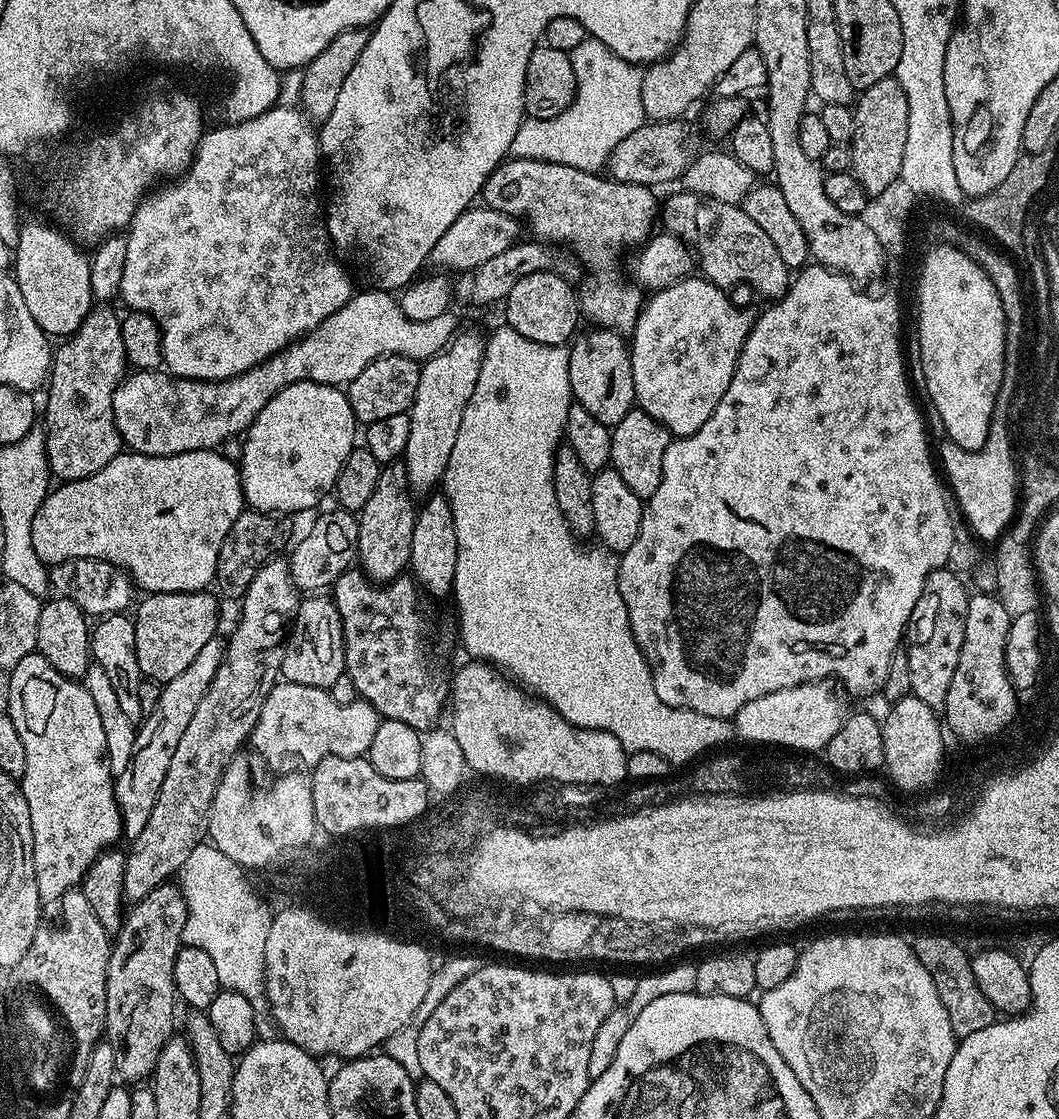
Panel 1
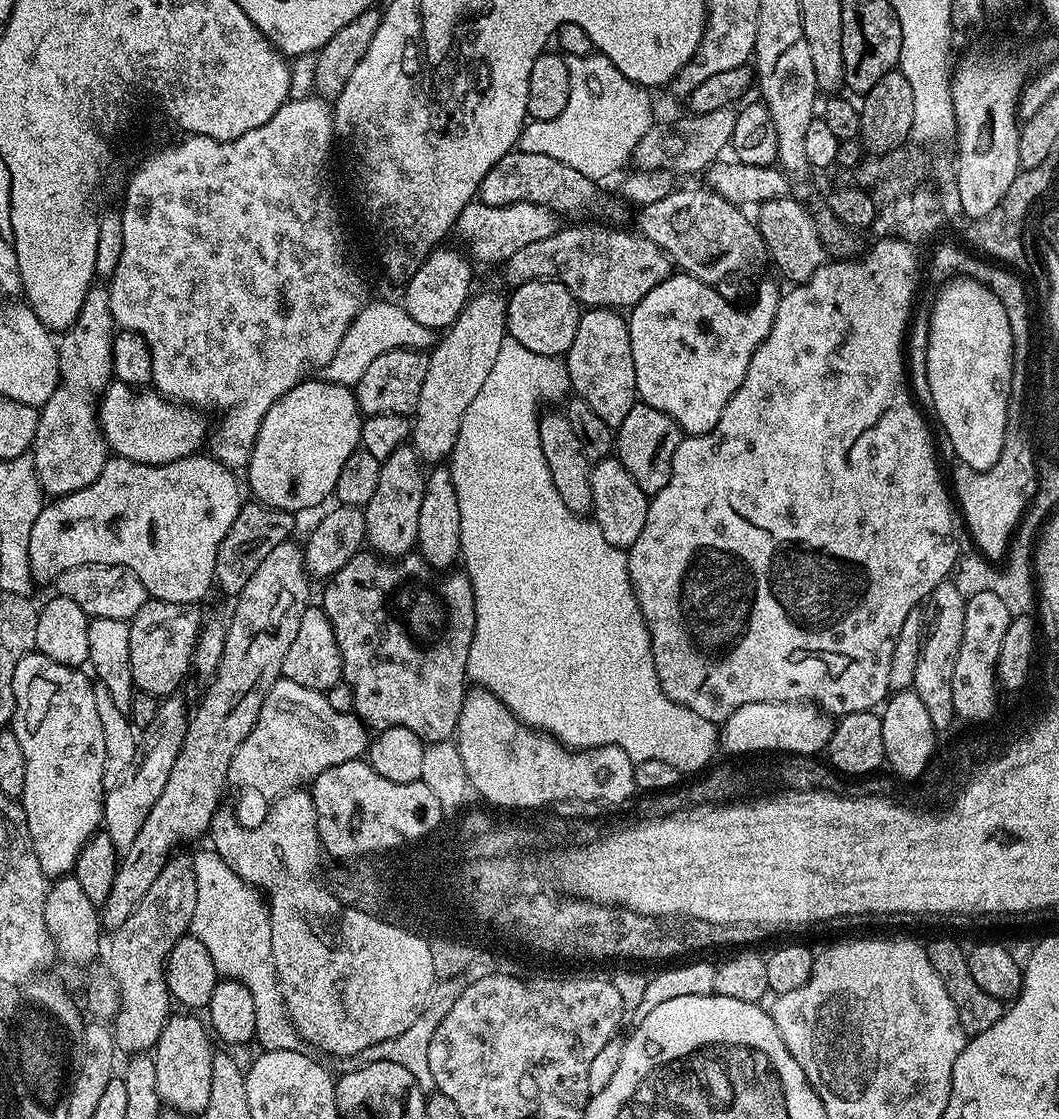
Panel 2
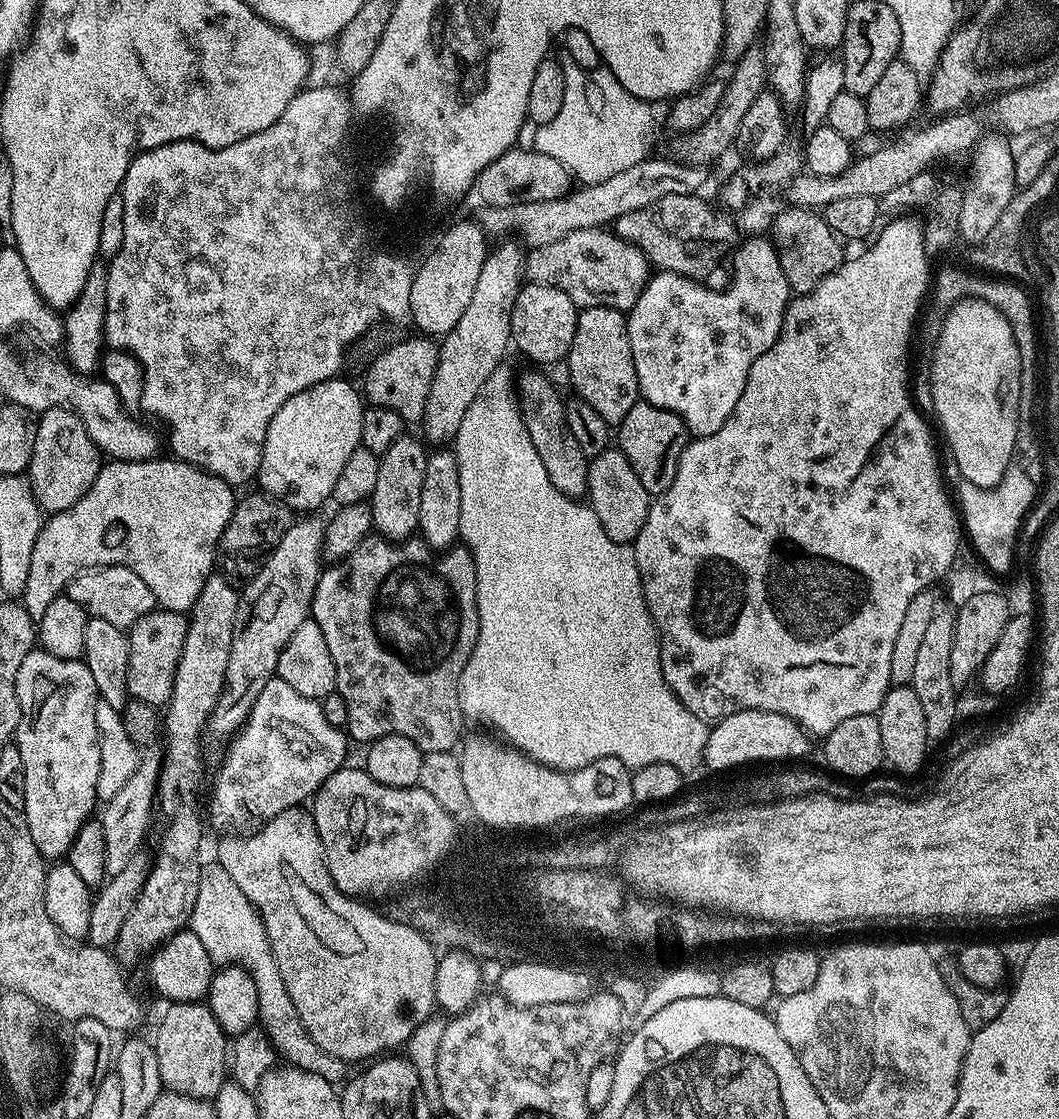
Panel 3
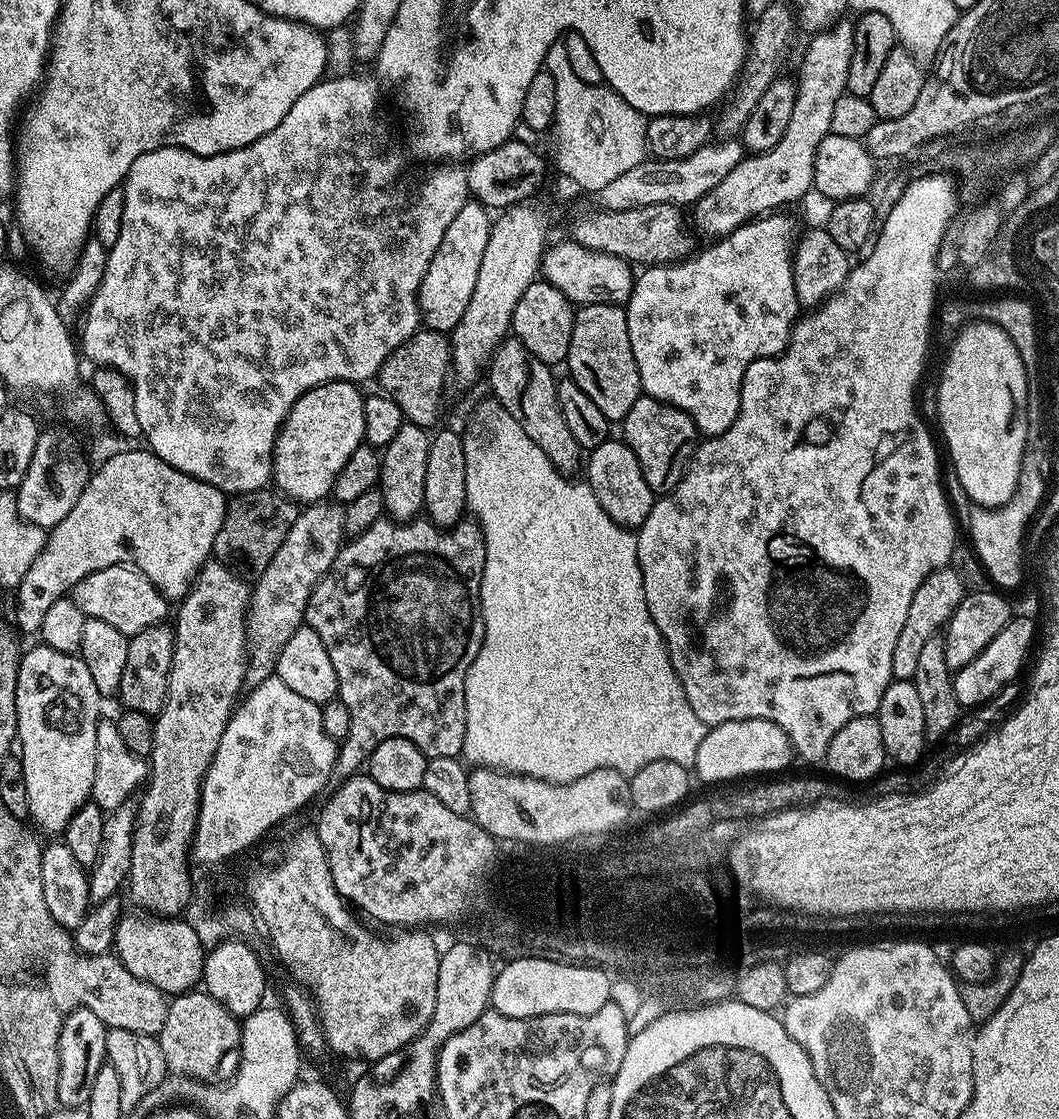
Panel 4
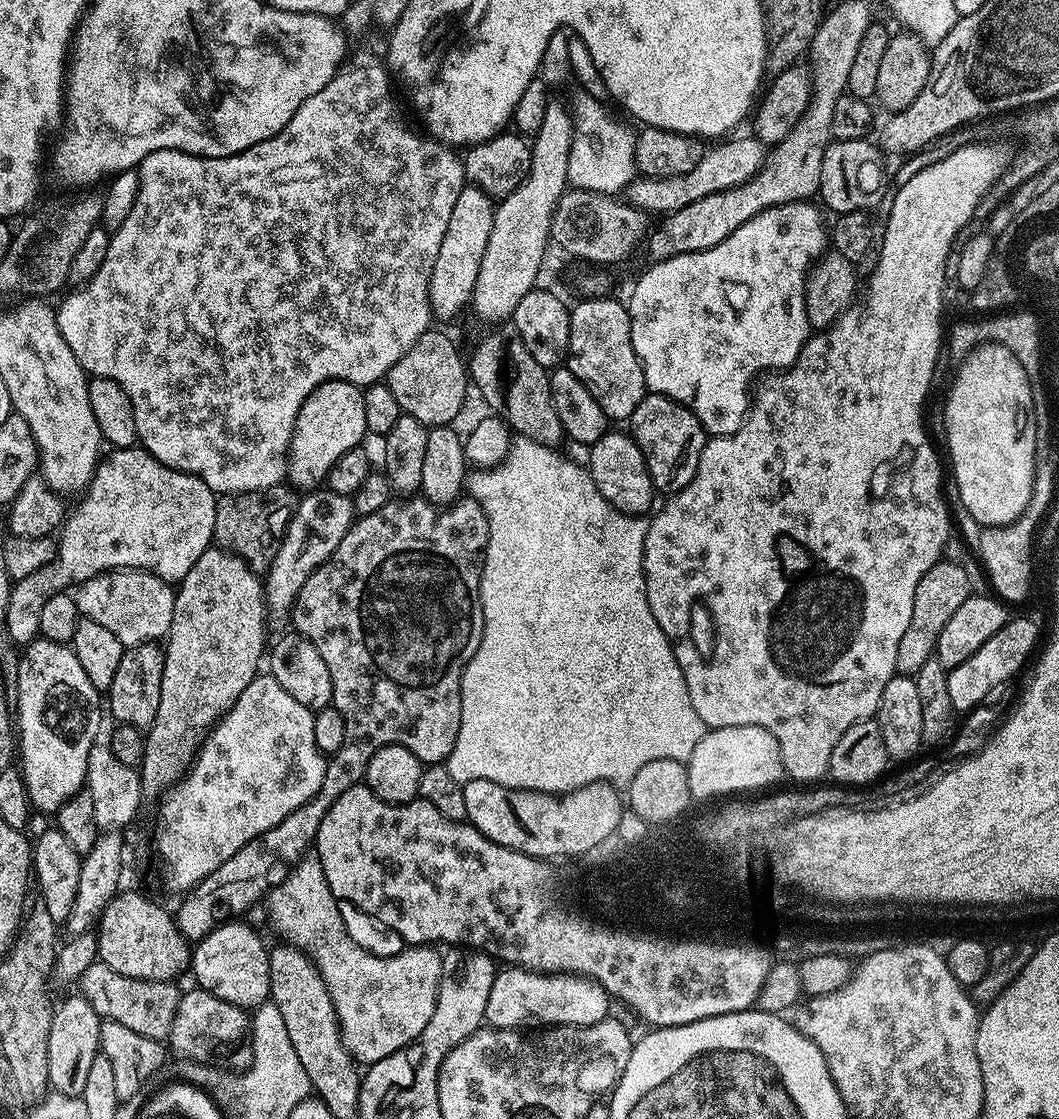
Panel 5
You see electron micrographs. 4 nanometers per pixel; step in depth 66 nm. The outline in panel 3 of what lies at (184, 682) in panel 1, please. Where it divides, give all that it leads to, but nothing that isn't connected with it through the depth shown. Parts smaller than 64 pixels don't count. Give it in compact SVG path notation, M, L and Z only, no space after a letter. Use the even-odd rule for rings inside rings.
M149 746L140 753L140 761L138 762L138 770L134 770L134 775L126 782L126 786L122 786L122 790L118 790L118 794L114 794L114 798L110 798L109 800L103 801L102 811L99 813L98 819L102 822L102 831L106 833L106 870L108 871L108 876L115 876L116 874L121 873L123 869L125 869L125 865L129 864L130 858L133 857L135 852L141 851L142 845L140 844L144 840L144 835L148 832L148 823L152 820L152 812L154 816L154 809L157 807L158 801L156 798L156 787L158 786L158 782L160 781L160 767L164 765L164 757L162 755L161 749L156 746Z

